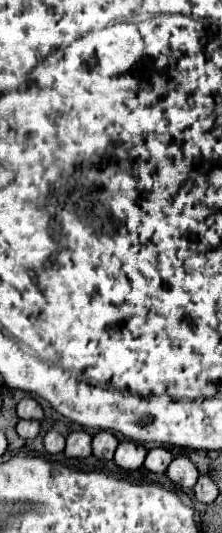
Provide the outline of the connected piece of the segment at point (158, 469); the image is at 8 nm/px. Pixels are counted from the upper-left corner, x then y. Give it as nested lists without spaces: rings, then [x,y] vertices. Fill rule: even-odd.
[[[152,448],[144,460],[144,466],[150,470],[150,472],[156,472],[156,474],[164,474],[168,464],[172,462],[172,454],[164,448]]]

